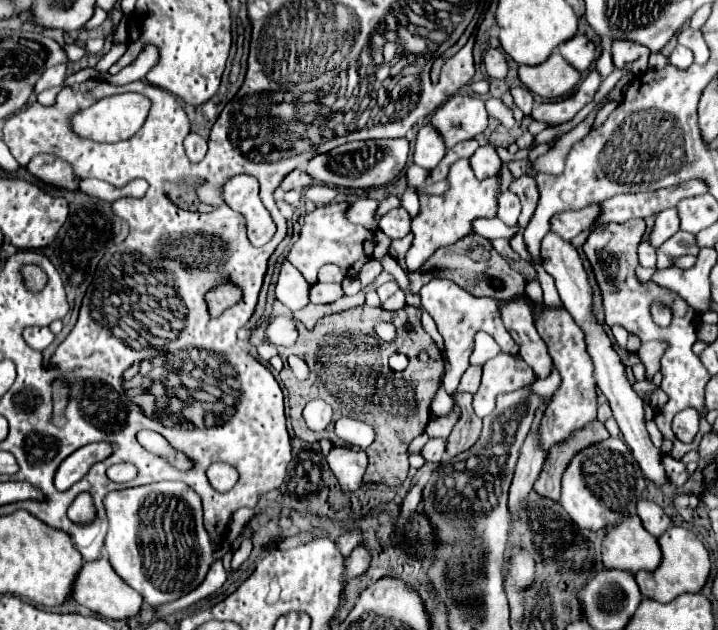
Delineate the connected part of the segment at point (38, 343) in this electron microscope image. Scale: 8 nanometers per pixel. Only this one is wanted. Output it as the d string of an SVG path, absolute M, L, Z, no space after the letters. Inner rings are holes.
M26 327L22 337L36 351L44 351L54 341L54 333L48 327Z

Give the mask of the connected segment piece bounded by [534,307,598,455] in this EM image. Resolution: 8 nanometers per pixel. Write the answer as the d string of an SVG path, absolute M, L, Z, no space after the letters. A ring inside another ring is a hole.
M544 309L544 313L534 320L536 329L542 339L550 347L552 359L556 361L556 367L562 375L562 385L560 389L552 395L544 417L540 421L538 437L540 437L540 447L544 455L548 455L550 447L570 439L576 431L584 429L588 423L596 419L596 409L598 409L598 395L596 395L596 379L594 379L594 363L590 361L590 355L586 351L586 341L582 329L574 323L570 313L564 309Z

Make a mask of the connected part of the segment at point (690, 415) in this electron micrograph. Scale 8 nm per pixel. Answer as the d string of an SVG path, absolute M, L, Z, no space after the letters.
M686 409L684 413L678 413L678 417L674 417L672 429L680 441L692 441L694 439L694 435L698 433L700 415L702 413L698 409Z

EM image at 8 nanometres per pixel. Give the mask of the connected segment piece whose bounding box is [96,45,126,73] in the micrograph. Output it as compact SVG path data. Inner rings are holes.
M114 45L114 47L96 63L96 67L100 69L100 73L106 73L108 67L110 67L112 63L116 63L116 61L124 55L124 51L126 51L126 45Z

